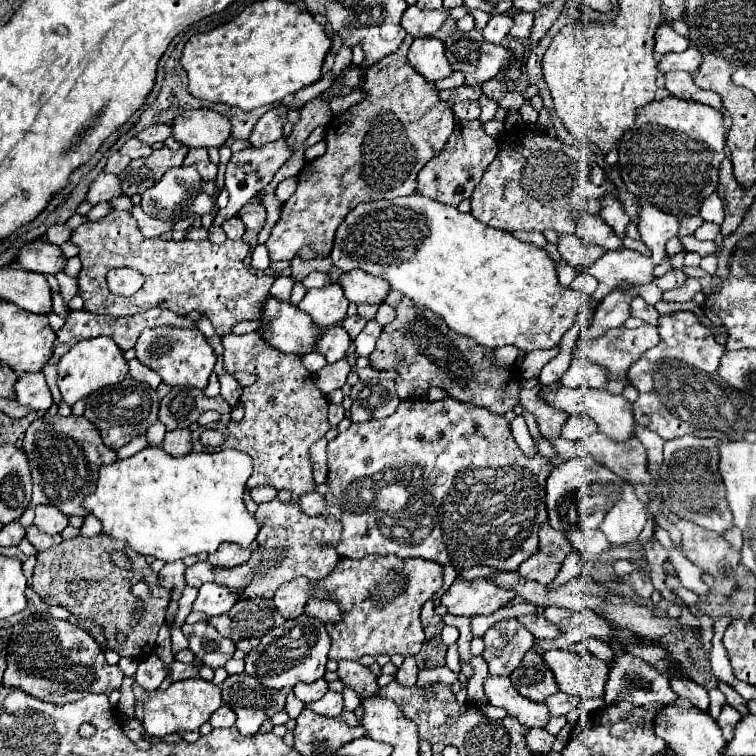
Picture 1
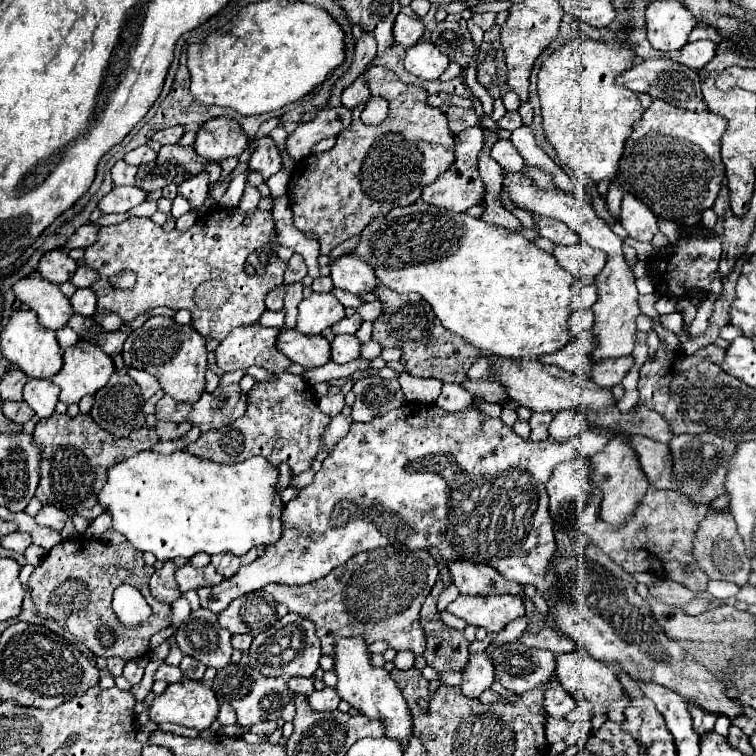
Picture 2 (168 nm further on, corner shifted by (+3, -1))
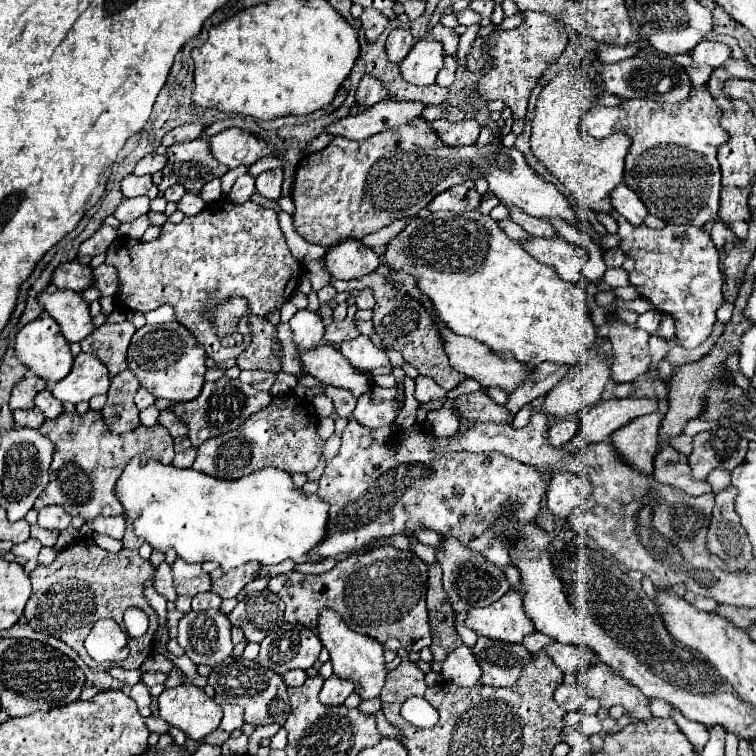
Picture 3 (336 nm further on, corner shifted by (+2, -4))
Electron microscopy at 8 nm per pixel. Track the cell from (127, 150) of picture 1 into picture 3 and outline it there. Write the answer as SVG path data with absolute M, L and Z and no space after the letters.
M148 153L146 157L142 157L136 167L134 167L134 175L154 175L156 171L160 171L166 165L166 157L158 155L158 153Z

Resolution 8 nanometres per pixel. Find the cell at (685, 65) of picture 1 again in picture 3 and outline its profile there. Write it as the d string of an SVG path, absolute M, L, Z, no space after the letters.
M700 41L692 51L692 59L696 65L706 63L710 67L720 67L728 57L730 57L730 49L714 41Z

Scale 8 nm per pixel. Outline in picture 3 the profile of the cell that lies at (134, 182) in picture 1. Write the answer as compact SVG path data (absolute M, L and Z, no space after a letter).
M194 139L190 143L178 143L172 145L168 149L168 163L162 169L162 183L158 185L160 191L166 191L170 185L182 185L188 193L194 191L198 193L208 181L212 181L214 177L222 177L226 175L228 167L222 167L222 163L218 163L212 155L210 155L210 147L208 147L208 139Z

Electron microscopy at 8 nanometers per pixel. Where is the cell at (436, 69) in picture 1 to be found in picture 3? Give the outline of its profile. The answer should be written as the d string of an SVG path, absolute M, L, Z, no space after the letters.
M420 39L400 63L402 77L414 85L432 85L438 71L444 65L442 43L432 39Z

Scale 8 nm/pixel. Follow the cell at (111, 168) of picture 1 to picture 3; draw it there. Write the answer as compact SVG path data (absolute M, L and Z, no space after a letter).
M134 173L126 175L122 179L122 193L124 197L140 197L140 195L148 195L150 199L154 199L158 195L158 187L152 181L152 175L144 175L138 177Z

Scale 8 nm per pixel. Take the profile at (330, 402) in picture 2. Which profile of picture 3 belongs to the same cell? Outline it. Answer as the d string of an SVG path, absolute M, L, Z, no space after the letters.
M316 395L312 399L312 413L318 417L318 419L324 419L324 417L330 417L334 413L334 401L326 395Z

